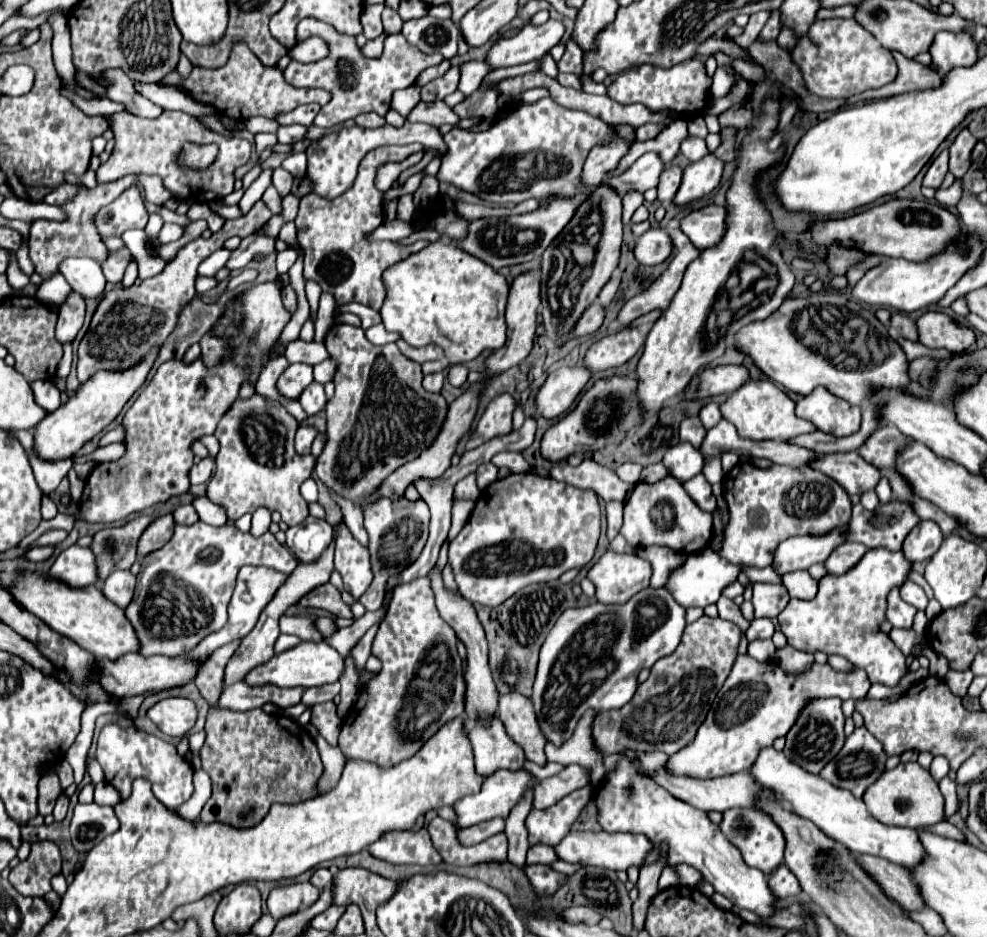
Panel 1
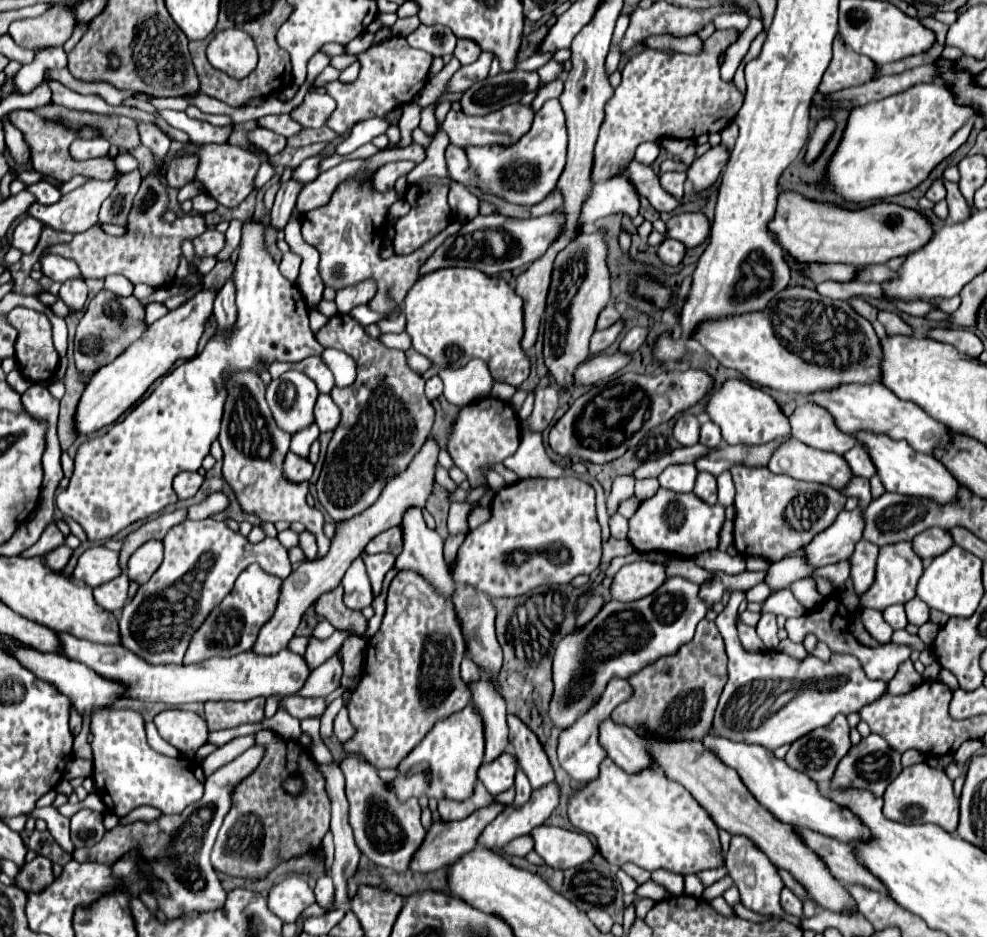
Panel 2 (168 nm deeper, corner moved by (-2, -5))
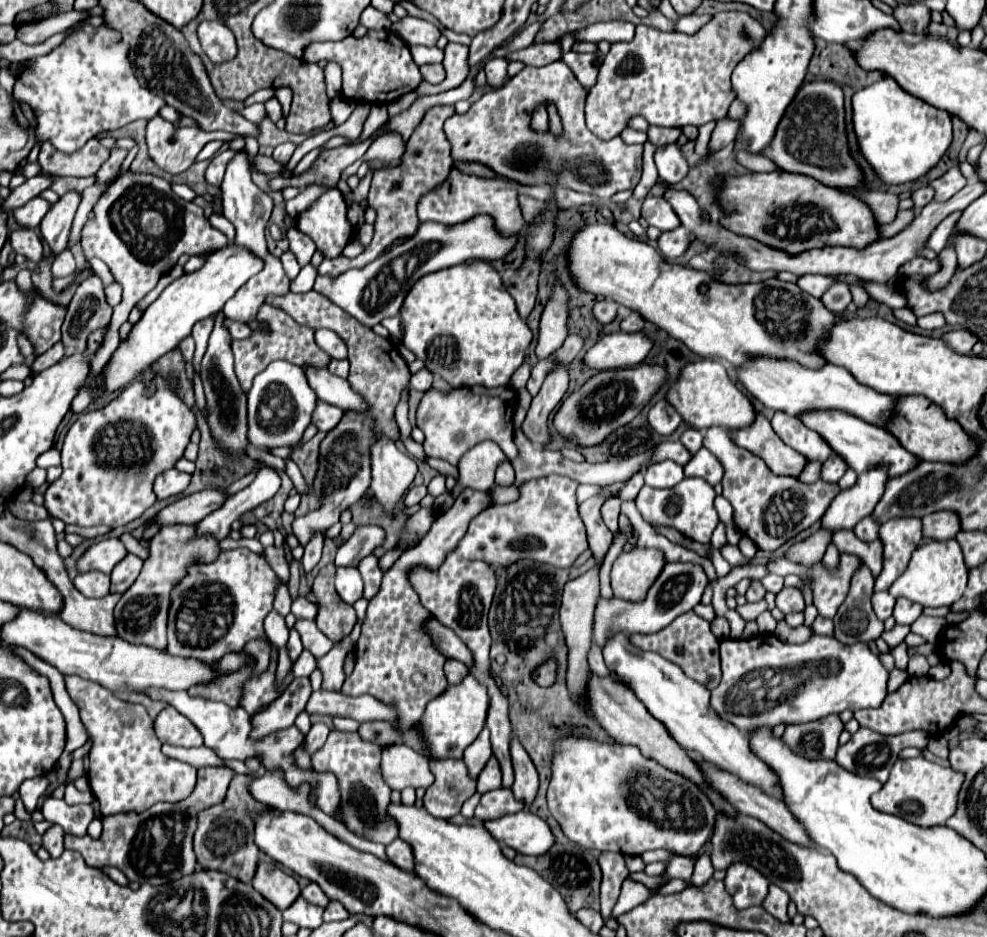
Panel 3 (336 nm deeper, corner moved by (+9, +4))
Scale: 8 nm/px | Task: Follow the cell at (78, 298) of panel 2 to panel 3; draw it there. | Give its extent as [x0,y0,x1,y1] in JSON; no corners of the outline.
[53,249,75,277]

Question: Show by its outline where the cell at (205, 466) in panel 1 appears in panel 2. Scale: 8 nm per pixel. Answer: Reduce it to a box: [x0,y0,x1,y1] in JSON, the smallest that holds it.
[174,472,204,498]

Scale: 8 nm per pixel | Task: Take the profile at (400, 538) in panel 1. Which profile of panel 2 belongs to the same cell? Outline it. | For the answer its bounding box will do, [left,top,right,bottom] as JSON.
[366,526,404,556]

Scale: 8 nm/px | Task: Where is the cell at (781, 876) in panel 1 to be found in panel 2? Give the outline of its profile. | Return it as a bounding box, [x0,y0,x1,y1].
[782,888,802,916]

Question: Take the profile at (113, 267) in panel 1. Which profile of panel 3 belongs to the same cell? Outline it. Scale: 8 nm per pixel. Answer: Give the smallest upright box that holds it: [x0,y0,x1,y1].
[71,173,229,413]

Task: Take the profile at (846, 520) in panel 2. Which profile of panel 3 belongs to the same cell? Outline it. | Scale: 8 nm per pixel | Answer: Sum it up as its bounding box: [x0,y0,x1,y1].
[823,465,889,531]

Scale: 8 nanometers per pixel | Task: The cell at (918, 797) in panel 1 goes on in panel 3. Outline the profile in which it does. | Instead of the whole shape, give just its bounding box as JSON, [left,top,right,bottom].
[871,757,965,827]

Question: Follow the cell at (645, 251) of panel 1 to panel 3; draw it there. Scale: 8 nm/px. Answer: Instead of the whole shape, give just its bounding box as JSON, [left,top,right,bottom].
[657,227,691,259]

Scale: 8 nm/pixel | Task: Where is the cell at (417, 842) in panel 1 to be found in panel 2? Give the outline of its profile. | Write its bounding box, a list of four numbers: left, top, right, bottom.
[340,756,426,872]

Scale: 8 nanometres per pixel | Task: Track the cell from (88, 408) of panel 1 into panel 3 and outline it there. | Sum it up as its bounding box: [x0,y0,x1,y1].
[105,245,263,393]

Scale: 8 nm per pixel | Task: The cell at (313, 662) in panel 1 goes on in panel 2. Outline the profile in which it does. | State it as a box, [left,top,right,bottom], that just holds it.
[60,634,310,704]

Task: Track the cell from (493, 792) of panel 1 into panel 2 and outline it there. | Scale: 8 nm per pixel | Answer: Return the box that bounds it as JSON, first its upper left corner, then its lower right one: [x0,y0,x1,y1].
[410,800,506,872]

